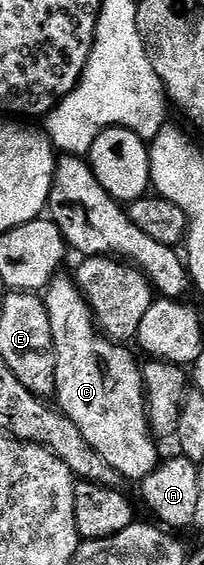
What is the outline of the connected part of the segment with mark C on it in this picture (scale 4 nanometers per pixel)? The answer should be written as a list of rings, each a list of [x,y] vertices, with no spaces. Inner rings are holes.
[[[57,276],[48,283],[42,294],[44,307],[50,316],[50,332],[52,333],[52,353],[56,356],[56,393],[55,405],[61,414],[66,415],[82,432],[86,444],[118,472],[121,479],[128,478],[133,484],[144,481],[150,472],[154,472],[162,461],[162,455],[156,451],[157,439],[148,425],[148,411],[144,396],[144,375],[141,363],[136,363],[134,355],[123,345],[109,340],[98,329],[94,315],[88,305],[87,298],[80,293],[71,277]]]

